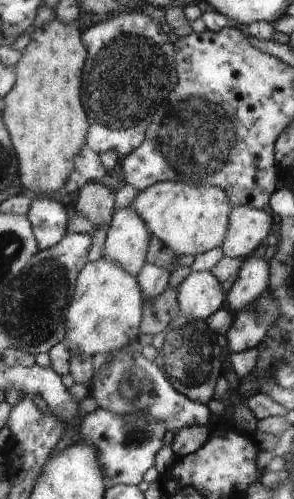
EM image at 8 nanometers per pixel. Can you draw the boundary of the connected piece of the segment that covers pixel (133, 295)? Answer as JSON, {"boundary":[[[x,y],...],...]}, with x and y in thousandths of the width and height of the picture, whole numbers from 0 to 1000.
{"boundary":[[[354,513],[323,525],[296,525],[272,543],[255,597],[228,625],[224,697],[238,705],[316,715],[435,693],[476,667],[483,607],[486,583],[473,563],[432,539],[408,537],[405,529]]]}

